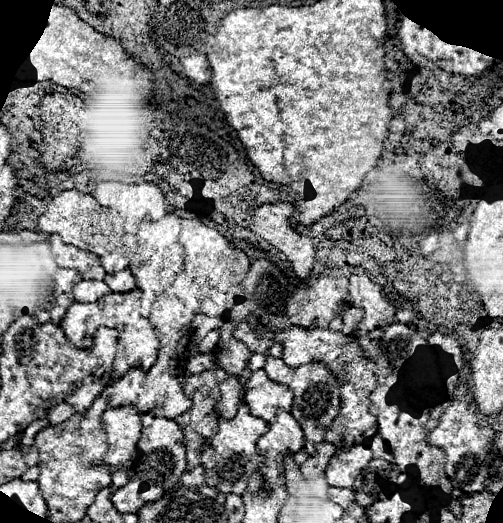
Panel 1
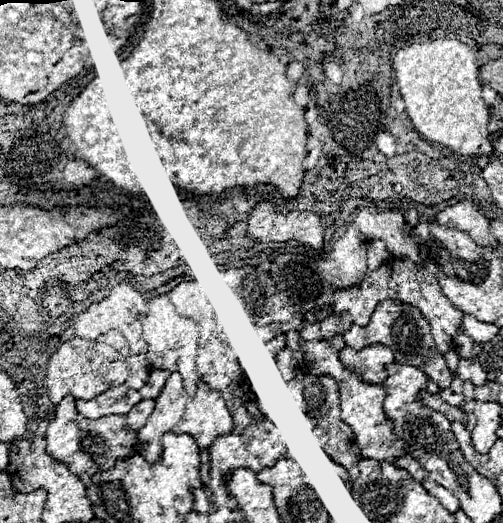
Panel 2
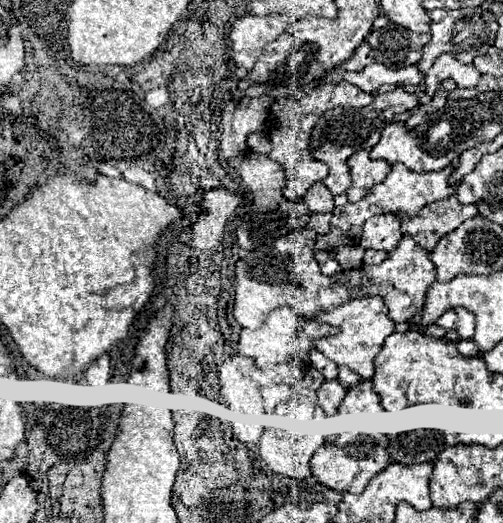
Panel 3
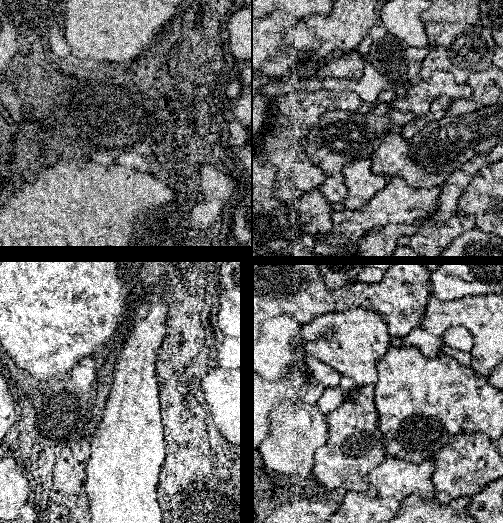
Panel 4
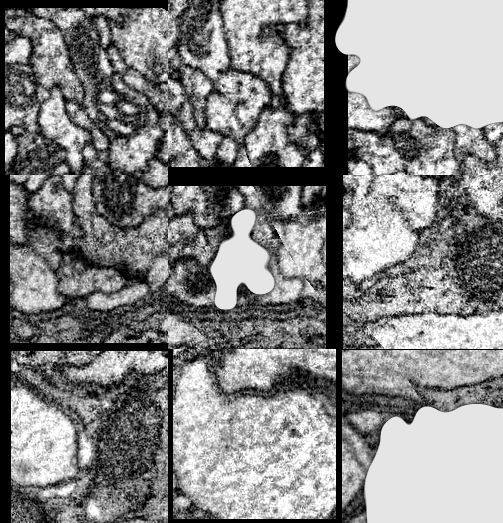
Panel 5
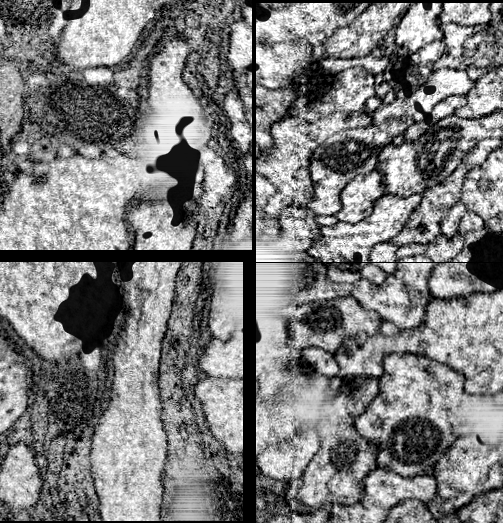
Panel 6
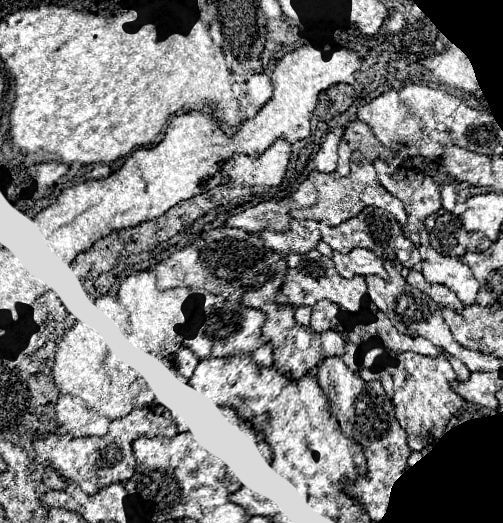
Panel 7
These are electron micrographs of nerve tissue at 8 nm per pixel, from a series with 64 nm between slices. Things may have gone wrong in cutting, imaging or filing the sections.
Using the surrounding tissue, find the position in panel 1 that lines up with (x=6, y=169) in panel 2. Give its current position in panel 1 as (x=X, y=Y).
(x=155, y=20)

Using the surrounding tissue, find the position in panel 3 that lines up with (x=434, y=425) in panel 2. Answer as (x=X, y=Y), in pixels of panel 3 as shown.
(x=445, y=121)

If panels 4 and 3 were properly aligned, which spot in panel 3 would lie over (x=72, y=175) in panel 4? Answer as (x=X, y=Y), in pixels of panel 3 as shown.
(x=74, y=181)

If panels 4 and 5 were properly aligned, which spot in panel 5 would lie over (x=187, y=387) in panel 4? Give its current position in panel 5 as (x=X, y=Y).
(x=362, y=292)

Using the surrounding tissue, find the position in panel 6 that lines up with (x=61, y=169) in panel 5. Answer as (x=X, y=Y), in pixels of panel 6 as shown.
(x=395, y=97)

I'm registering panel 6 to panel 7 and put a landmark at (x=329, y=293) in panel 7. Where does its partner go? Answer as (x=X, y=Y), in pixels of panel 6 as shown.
(x=370, y=244)

